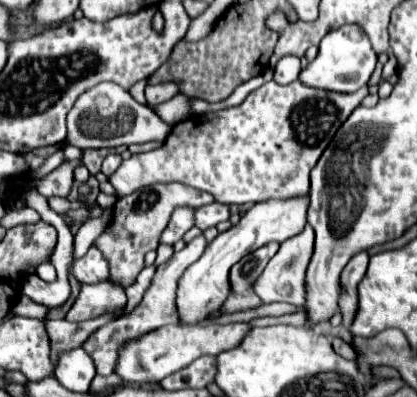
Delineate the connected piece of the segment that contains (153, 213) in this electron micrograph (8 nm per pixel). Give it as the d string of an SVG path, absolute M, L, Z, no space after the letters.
M178 182L152 184L146 188L140 188L138 192L132 192L130 196L118 198L112 210L114 212L112 226L94 242L102 250L106 260L110 262L110 278L118 280L124 288L130 286L140 274L140 270L144 268L146 252L158 248L158 238L162 230L168 226L172 212L178 206L198 208L210 202L214 202L214 196L210 196L208 192L202 192L202 190L196 190L196 188L178 184Z

